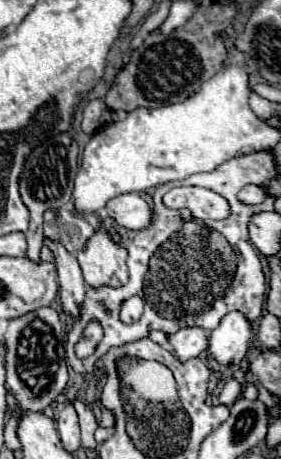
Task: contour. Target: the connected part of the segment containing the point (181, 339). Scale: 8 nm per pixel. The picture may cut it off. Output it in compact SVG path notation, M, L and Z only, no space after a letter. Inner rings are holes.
M185 326L169 336L169 344L179 360L189 360L199 356L209 346L209 336L201 326Z

